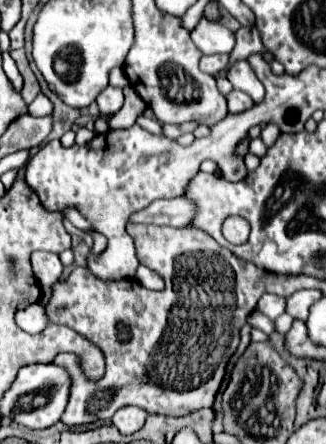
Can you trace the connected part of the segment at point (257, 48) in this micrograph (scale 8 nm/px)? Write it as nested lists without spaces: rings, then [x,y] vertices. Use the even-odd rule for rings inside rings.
[[[239,28],[237,34],[235,34],[235,38],[237,38],[237,42],[235,42],[235,48],[231,50],[231,54],[229,54],[229,66],[225,66],[225,70],[219,70],[215,74],[215,78],[225,78],[227,76],[227,70],[231,70],[233,62],[245,60],[253,52],[261,52],[267,62],[273,58],[269,52],[265,52],[257,28]]]

